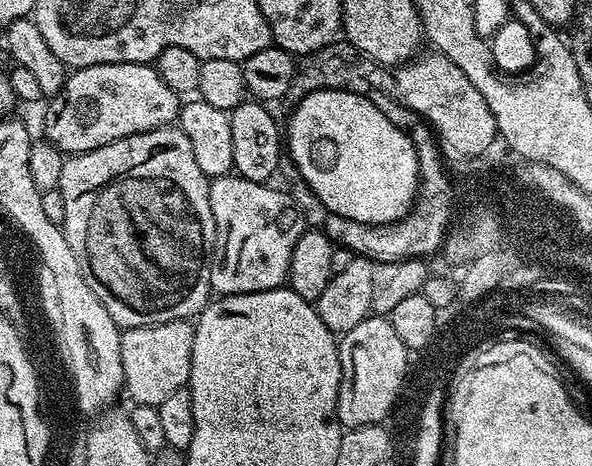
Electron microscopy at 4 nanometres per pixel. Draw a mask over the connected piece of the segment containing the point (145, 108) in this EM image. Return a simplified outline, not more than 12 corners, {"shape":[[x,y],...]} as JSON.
{"shape":[[147,64],[68,73],[44,139],[62,154],[172,125],[179,96]]}

